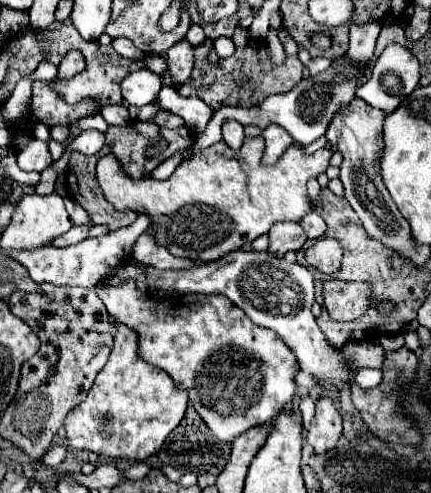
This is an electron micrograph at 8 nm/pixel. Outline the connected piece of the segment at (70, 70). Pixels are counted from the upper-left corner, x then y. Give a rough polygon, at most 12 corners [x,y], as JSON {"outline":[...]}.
{"outline":[[70,51],[58,65],[58,79],[80,73],[84,63],[80,51]]}

